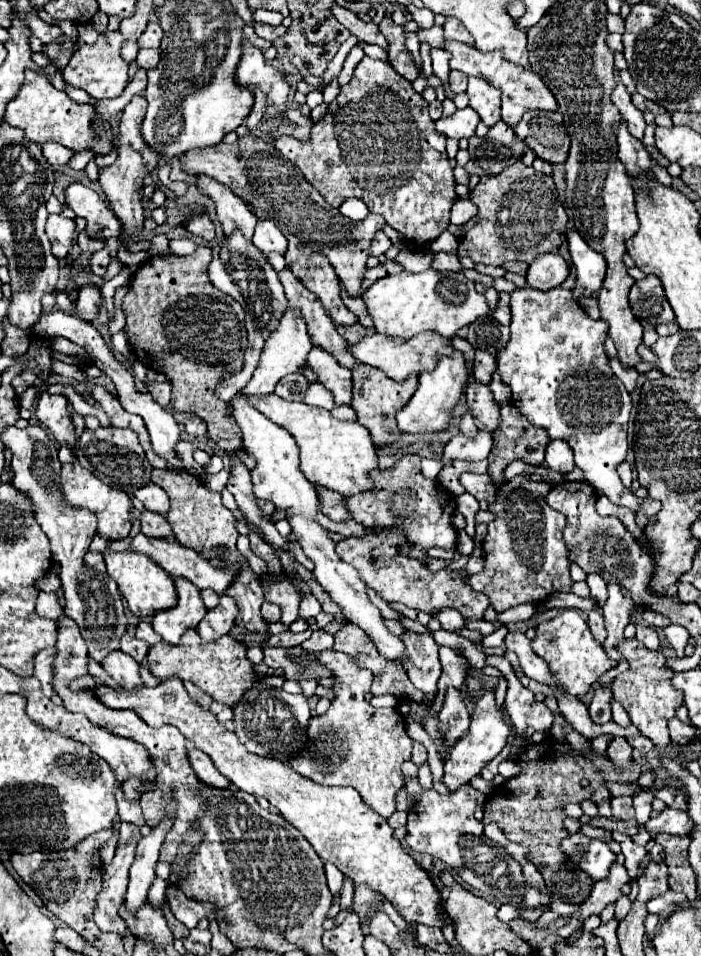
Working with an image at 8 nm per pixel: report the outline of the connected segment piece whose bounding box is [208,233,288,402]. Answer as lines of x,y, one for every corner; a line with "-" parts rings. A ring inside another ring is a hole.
234,233
232,237
226,237
220,245
216,245
212,249
212,263
208,267
210,273
210,281
224,293
232,293
232,297
244,307
246,311
246,331
248,331
248,347
244,353
244,365
240,371
236,371
234,375
224,377
215,389
215,394
226,402
246,387
246,383
252,379
258,361
260,361
260,353
264,349
266,339
278,329
280,319
284,315
284,311
288,309
288,301
284,297
284,289
282,283
276,275
276,271
272,269
272,265
268,261
262,261
262,253
242,237
242,233

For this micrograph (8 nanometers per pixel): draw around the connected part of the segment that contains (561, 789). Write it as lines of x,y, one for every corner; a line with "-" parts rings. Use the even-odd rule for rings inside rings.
552,737
530,747
528,755
518,757
518,763
528,763
528,765
520,765
522,773
504,783
502,789
508,793
488,795
484,807
484,825
498,823
498,827
504,831
504,835
510,841
528,847
530,849
528,859
536,865
538,871
542,871
548,889
554,895
558,895
562,901
578,905
588,897
592,889
592,881
590,877
582,877
582,875
558,875
558,873
566,873
566,857
558,849
558,843
568,835
562,823
566,817
562,811
562,803
580,803
582,799
594,799
598,803
610,797
602,781
636,785
636,779
640,777
640,765
632,763
630,771
620,775
606,755
590,753
590,757
582,757
570,745
558,743
-
582,779
588,779
590,785
582,787
580,785

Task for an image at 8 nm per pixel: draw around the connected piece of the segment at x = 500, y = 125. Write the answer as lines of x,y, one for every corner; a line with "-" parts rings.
498,121
494,127
490,127
486,137
470,137
470,157
486,169
486,173
500,173
514,161
522,157
522,153
528,149
524,141
520,141
512,127
504,121

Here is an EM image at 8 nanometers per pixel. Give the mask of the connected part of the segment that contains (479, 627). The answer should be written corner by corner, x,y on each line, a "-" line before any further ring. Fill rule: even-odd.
468,621
468,625
466,625
470,631
478,631
482,637
484,635
490,635
496,627
492,625
492,623
488,623
488,621

